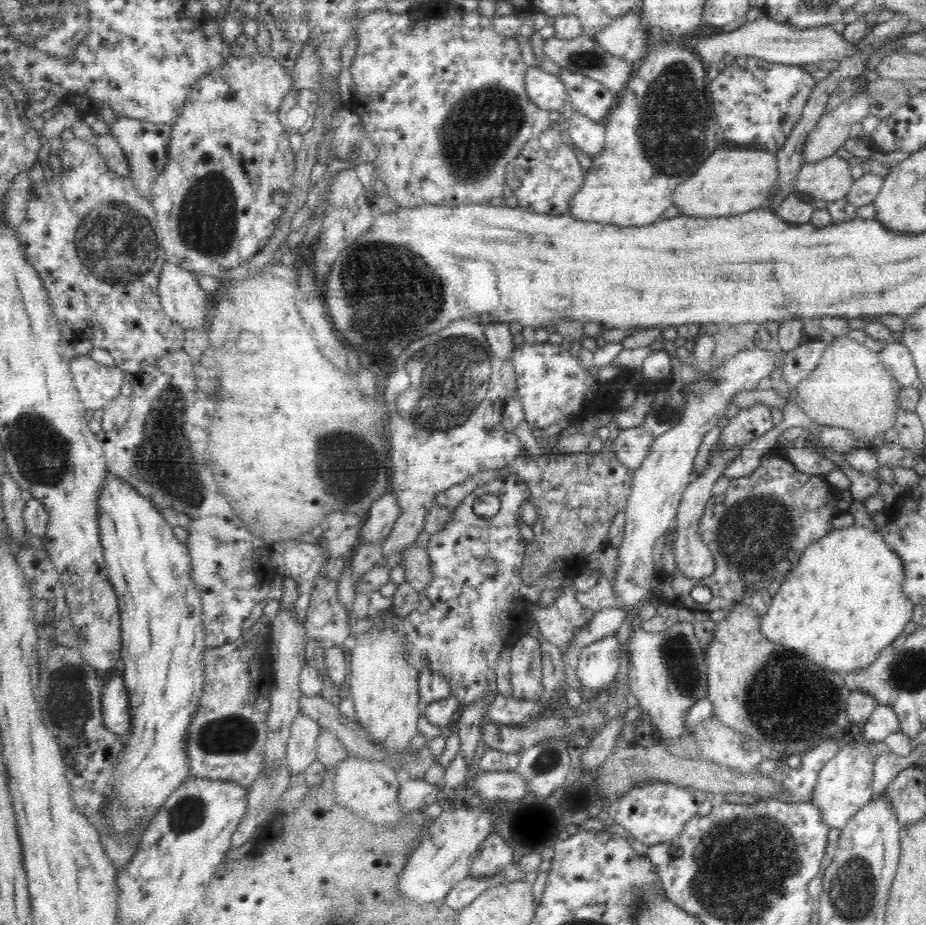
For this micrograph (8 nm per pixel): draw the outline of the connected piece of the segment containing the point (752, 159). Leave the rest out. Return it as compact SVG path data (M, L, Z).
M720 148L720 150L716 150L702 166L700 166L700 170L698 170L698 174L696 176L692 176L688 182L684 182L684 184L679 184L680 188L676 190L676 194L674 194L674 202L676 202L676 206L680 206L680 210L682 210L682 214L688 214L688 216L704 216L704 218L709 217L730 217L733 215L740 215L748 213L750 210L760 209L763 204L769 198L771 194L771 190L775 185L775 180L777 179L777 155L775 153L771 153L770 151L762 151L762 150L743 150L742 148Z

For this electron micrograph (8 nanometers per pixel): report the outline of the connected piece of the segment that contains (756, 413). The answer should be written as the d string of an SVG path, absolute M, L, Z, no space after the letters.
M754 405L751 408L740 410L729 420L728 425L721 429L715 445L709 452L707 462L712 462L713 454L716 454L718 450L728 450L732 446L742 448L752 440L764 436L774 427L770 419L770 409L764 405Z

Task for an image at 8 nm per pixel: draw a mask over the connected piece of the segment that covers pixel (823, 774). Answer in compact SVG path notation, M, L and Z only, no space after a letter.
M856 733L855 739L842 746L836 756L832 758L820 771L816 788L814 788L813 800L823 815L823 820L830 828L842 829L855 816L855 814L871 800L874 790L872 778L874 778L875 757L869 750L869 742L863 742L862 736Z

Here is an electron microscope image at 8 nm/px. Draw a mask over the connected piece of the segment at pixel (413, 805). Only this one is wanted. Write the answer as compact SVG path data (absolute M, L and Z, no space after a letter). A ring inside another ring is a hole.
M403 777L398 802L407 811L423 810L439 798L437 785L429 784L422 778Z

